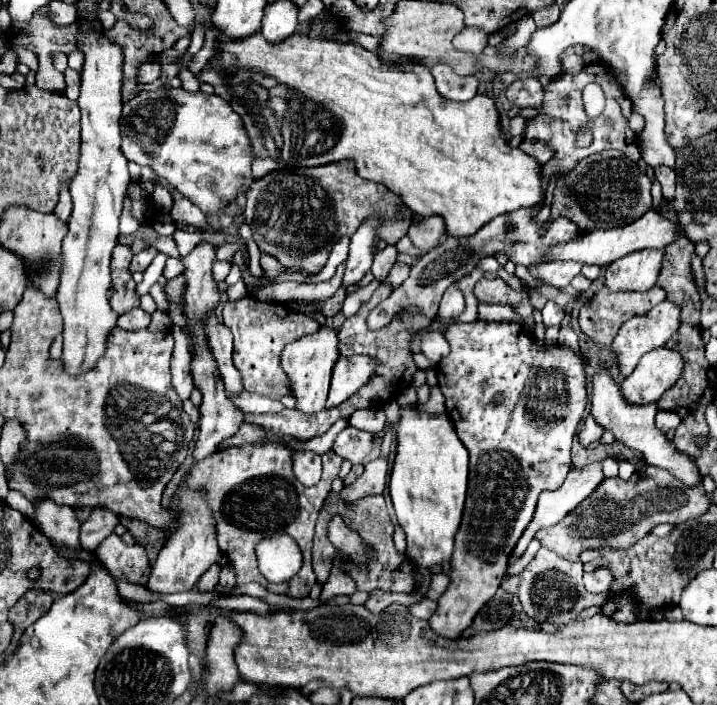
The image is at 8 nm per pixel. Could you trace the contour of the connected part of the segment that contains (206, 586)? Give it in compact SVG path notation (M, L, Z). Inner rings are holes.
M211 565L209 567L209 571L199 579L199 583L197 583L197 587L199 589L203 589L203 591L211 591L217 583L219 583L219 573L221 573L221 565Z

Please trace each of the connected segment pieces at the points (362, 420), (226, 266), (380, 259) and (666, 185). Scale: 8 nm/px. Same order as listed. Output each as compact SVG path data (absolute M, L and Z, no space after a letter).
M379 407L373 409L359 409L349 417L349 425L363 429L363 431L371 431L371 433L381 433L385 429L385 411Z
M217 261L213 266L213 278L217 283L225 280L231 270L232 264L229 261Z
M387 245L385 249L381 249L377 255L375 255L375 261L373 261L373 267L371 267L371 273L375 275L377 281L383 281L391 267L395 265L395 259L397 259L397 249L393 245Z
M657 167L655 177L663 187L663 195L667 199L673 199L675 197L675 171L671 167Z

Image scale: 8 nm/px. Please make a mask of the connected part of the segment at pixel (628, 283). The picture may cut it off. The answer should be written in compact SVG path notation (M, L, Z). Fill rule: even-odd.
M641 249L627 253L607 269L607 287L611 291L647 291L657 285L665 249Z

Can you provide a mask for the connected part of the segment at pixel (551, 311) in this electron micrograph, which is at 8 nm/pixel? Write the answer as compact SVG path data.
M547 301L547 305L543 307L543 323L545 327L553 327L553 325L561 325L563 317L565 317L565 311L563 307L559 307L555 301Z

